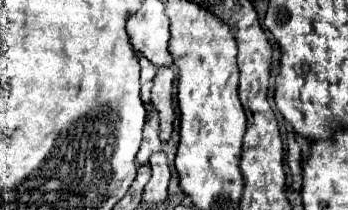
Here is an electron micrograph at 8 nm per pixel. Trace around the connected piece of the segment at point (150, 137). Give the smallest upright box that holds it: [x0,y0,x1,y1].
[137,104,161,164]

